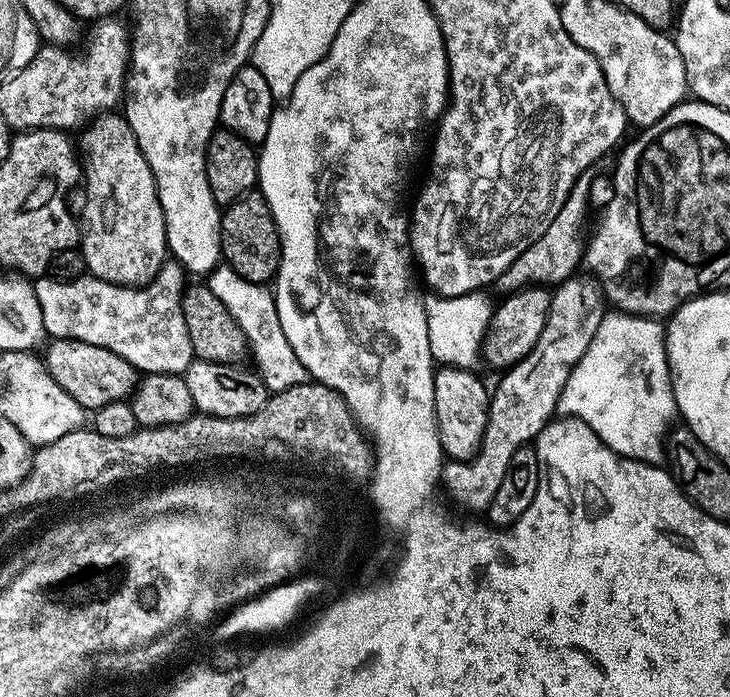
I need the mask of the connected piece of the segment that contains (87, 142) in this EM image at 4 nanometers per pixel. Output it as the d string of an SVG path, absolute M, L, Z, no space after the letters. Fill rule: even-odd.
M101 114L80 134L78 148L82 153L84 220L82 216L78 252L84 255L84 264L88 267L85 269L91 275L118 286L141 288L155 278L169 255L166 222L162 214L162 202L158 202L154 174L138 146L138 138L134 138L134 130L130 130L123 115Z

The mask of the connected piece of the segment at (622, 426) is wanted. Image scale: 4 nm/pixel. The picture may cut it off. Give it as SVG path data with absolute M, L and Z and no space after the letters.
M609 311L596 331L594 342L572 367L566 384L556 403L561 417L572 416L586 422L594 434L610 450L631 460L659 465L666 456L666 437L677 419L676 399L672 393L672 376L668 372L668 355L664 345L665 325L650 316L634 316L630 312Z

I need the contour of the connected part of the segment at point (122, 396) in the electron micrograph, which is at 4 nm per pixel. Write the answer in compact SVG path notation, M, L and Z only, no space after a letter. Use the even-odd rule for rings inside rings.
M53 339L47 345L48 353L43 353L44 365L48 372L86 410L95 410L108 403L127 401L136 391L138 373L136 368L126 358L106 350L102 346L94 346L90 342L77 340ZM52 343L52 345L50 345Z

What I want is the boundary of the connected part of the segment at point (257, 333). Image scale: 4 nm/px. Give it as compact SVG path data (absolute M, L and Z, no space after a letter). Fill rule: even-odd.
M220 264L215 271L208 274L206 278L208 289L216 298L230 311L242 329L248 340L252 358L255 358L258 366L256 368L260 379L268 388L269 393L281 392L290 386L300 385L309 381L308 371L298 361L293 347L286 339L278 320L278 310L275 295L265 286L250 282L242 278L232 267Z

